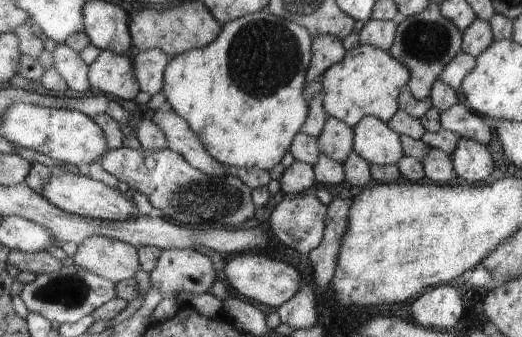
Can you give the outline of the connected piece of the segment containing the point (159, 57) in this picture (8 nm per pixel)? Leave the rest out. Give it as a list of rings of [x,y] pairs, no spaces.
[[[161,49],[139,52],[133,61],[133,68],[140,92],[154,96],[163,90],[165,69],[171,61],[172,57]]]

